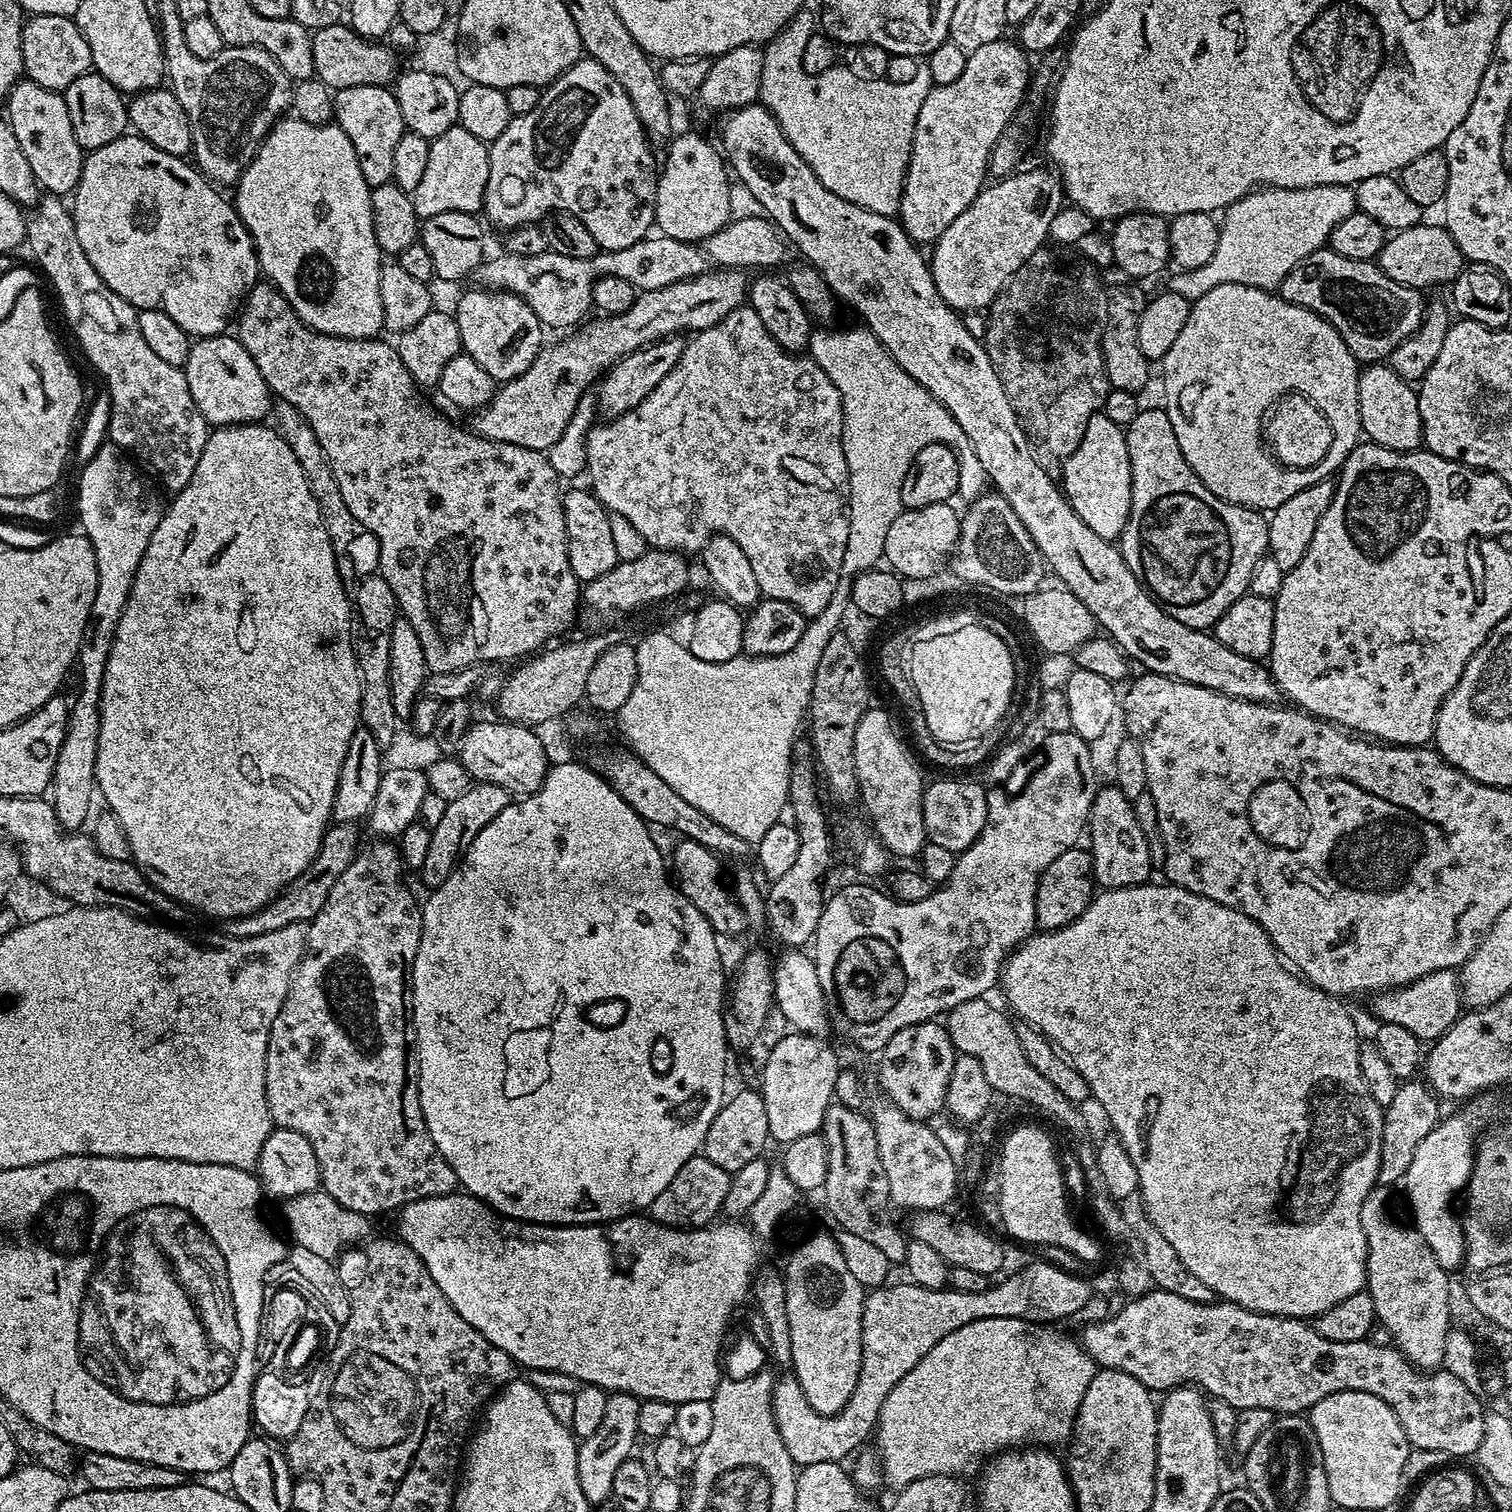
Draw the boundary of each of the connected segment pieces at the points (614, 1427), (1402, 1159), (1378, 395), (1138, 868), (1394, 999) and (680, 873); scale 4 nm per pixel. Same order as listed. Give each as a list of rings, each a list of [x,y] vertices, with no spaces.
[[[613,1392],[606,1402],[606,1410],[598,1430],[594,1434],[583,1437],[579,1441],[576,1457],[578,1458],[578,1486],[582,1486],[582,1494],[586,1494],[589,1505],[596,1506],[607,1501],[612,1494],[614,1474],[622,1462],[632,1455],[632,1447],[640,1436],[638,1430],[638,1410],[640,1401],[625,1392]]]
[[[1413,1078],[1403,1081],[1390,1101],[1390,1106],[1384,1109],[1384,1121],[1382,1122],[1382,1158],[1378,1166],[1378,1181],[1384,1186],[1396,1186],[1401,1183],[1410,1170],[1410,1162],[1414,1159],[1414,1150],[1418,1150],[1422,1138],[1434,1130],[1434,1126],[1440,1123],[1442,1111],[1441,1101],[1435,1092],[1428,1087],[1423,1079]]]
[[[1377,362],[1369,364],[1361,371],[1358,378],[1358,414],[1360,415],[1361,433],[1371,443],[1382,446],[1386,450],[1395,452],[1414,452],[1424,443],[1422,418],[1418,414],[1417,389],[1409,381],[1404,380],[1387,363]]]
[[[1097,787],[1096,797],[1088,815],[1087,839],[1092,839],[1092,874],[1101,889],[1129,888],[1135,884],[1146,884],[1153,879],[1154,865],[1148,849],[1148,839],[1138,826],[1133,801],[1128,800],[1120,788]]]
[[[1451,968],[1431,972],[1401,988],[1375,993],[1371,1000],[1372,1012],[1379,1023],[1402,1026],[1421,1042],[1436,1041],[1442,1034],[1446,1034],[1448,1027],[1462,1014],[1460,978]]]
[[[687,838],[681,839],[670,855],[670,868],[680,893],[710,922],[710,926],[721,936],[736,936],[746,928],[742,909],[733,899],[729,885],[724,885],[724,876],[720,873],[721,857],[706,846]]]

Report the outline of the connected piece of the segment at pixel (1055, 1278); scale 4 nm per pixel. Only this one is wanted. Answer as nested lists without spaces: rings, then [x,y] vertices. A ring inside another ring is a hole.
[[[1028,1264],[1025,1268],[1010,1273],[1005,1280],[999,1280],[986,1290],[969,1292],[954,1292],[951,1287],[923,1288],[911,1282],[896,1284],[893,1288],[881,1286],[871,1289],[864,1297],[862,1366],[858,1374],[858,1386],[854,1386],[854,1394],[850,1394],[850,1402],[846,1402],[842,1411],[833,1416],[815,1412],[810,1402],[806,1402],[802,1386],[798,1386],[796,1377],[791,1374],[785,1374],[781,1380],[779,1377],[775,1381],[772,1389],[772,1413],[780,1428],[782,1442],[786,1442],[786,1450],[790,1450],[792,1461],[797,1466],[814,1462],[847,1461],[861,1447],[859,1444],[875,1433],[886,1394],[890,1394],[890,1390],[894,1390],[894,1386],[898,1386],[898,1382],[902,1382],[902,1378],[906,1378],[906,1374],[910,1374],[910,1370],[914,1370],[914,1366],[918,1366],[918,1362],[922,1362],[922,1358],[926,1358],[926,1354],[930,1354],[930,1350],[934,1350],[934,1346],[938,1346],[938,1342],[946,1338],[946,1334],[954,1334],[954,1330],[959,1330],[961,1326],[970,1326],[970,1322],[978,1322],[982,1318],[1022,1318],[1031,1324],[1052,1326],[1057,1323],[1055,1320],[1068,1320],[1071,1316],[1083,1313],[1094,1295],[1093,1289],[1088,1289],[1088,1284],[1082,1277],[1075,1276],[1056,1264]]]

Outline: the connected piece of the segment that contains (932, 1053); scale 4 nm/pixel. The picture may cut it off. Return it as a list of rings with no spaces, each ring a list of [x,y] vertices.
[[[929,1022],[906,1026],[906,1030],[898,1030],[890,1042],[879,1053],[880,1056],[880,1084],[884,1087],[883,1095],[892,1103],[897,1104],[902,1111],[915,1120],[927,1121],[936,1111],[945,1107],[944,1099],[950,1082],[950,1070],[954,1066],[958,1053],[948,1037],[948,1029],[943,1023]]]

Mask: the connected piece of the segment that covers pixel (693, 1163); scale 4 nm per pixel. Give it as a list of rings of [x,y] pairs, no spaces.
[[[702,1154],[691,1156],[686,1166],[674,1174],[670,1186],[666,1186],[666,1190],[654,1198],[650,1215],[659,1224],[671,1228],[706,1228],[719,1217],[716,1215],[721,1215],[726,1194],[730,1194],[732,1177],[733,1173],[722,1170],[722,1166],[714,1166],[710,1158]]]

